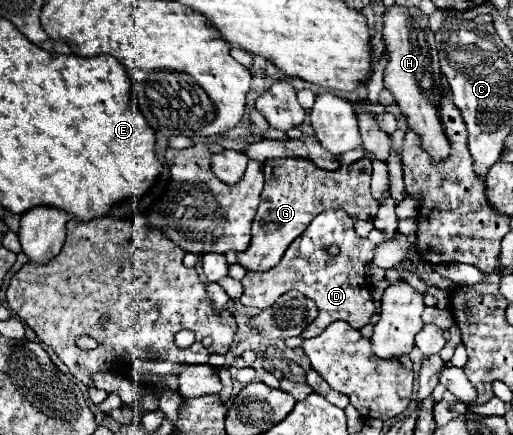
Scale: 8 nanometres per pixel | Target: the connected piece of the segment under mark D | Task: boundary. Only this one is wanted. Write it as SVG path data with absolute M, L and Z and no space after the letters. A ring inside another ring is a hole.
M324 210L308 224L308 230L304 230L304 234L300 234L300 238L296 238L292 246L288 246L282 260L274 268L266 272L248 272L242 278L244 294L240 302L244 306L264 310L272 306L278 296L294 288L306 298L314 300L318 308L316 320L300 334L302 338L314 338L334 320L346 320L360 330L376 312L374 300L368 290L368 280L364 276L364 268L372 262L372 256L374 244L356 234L352 218L344 210ZM330 246L338 248L336 256L328 254Z

